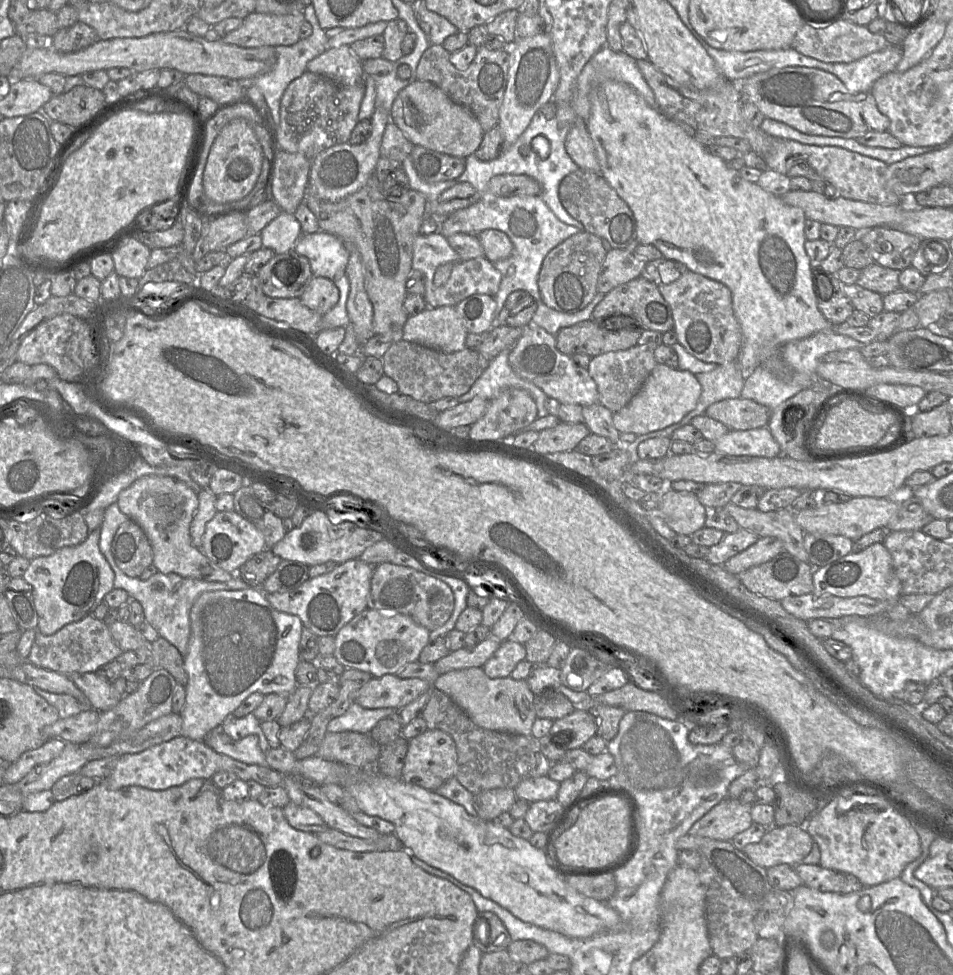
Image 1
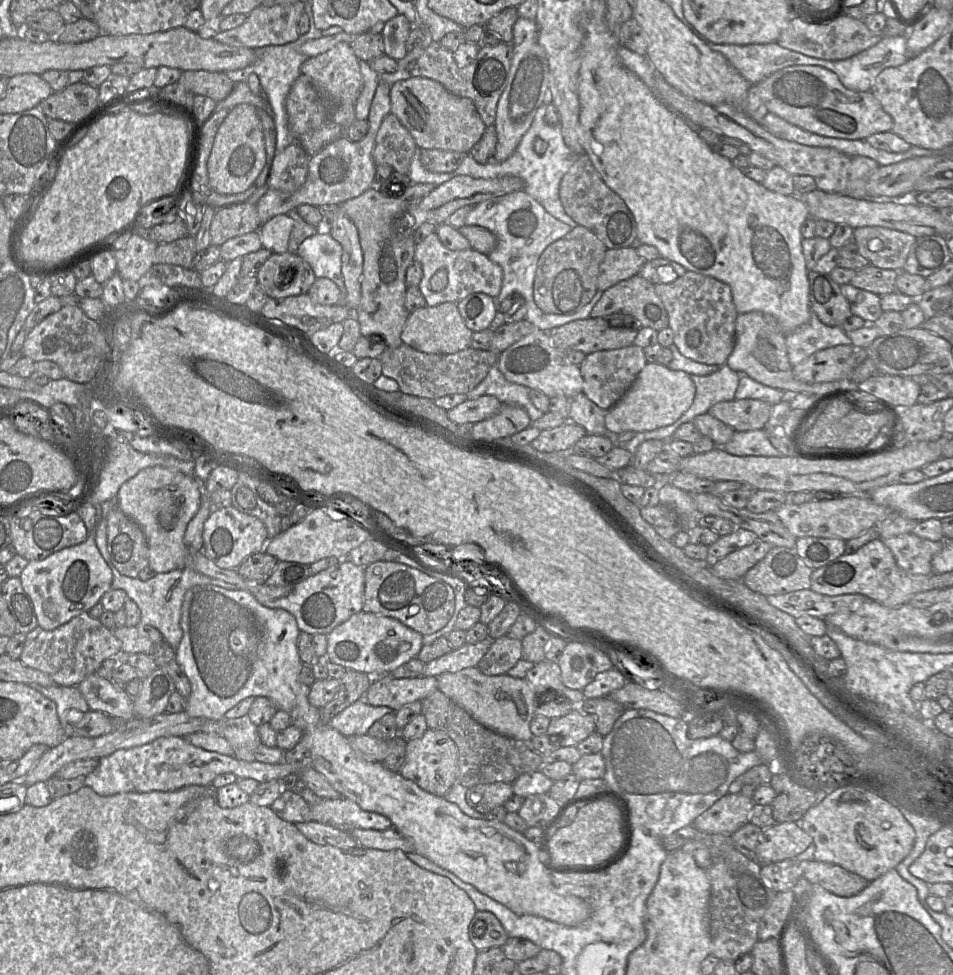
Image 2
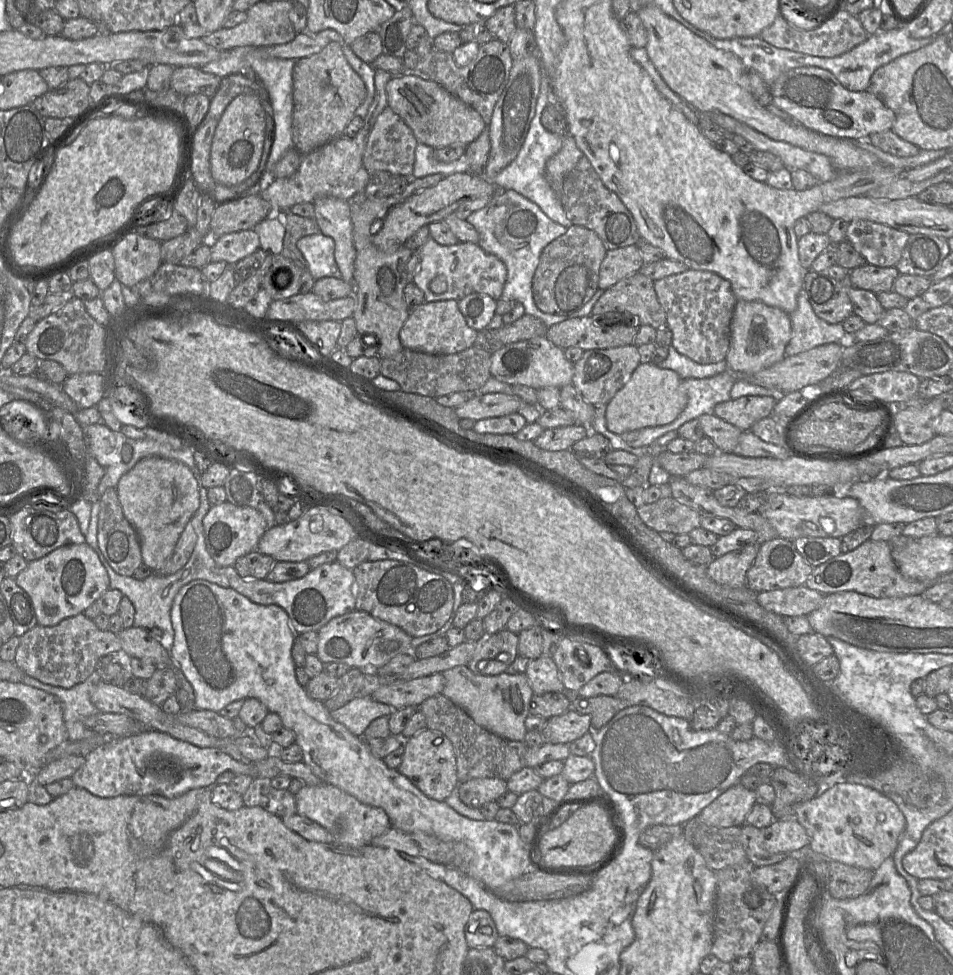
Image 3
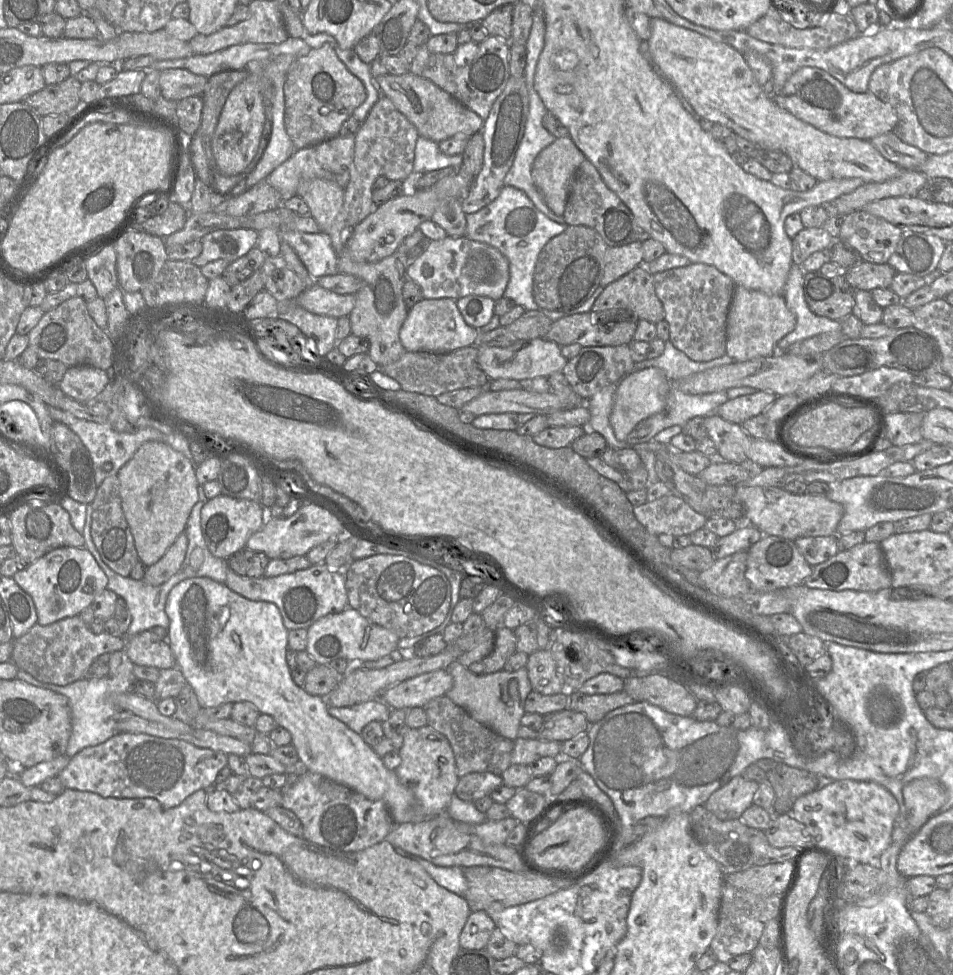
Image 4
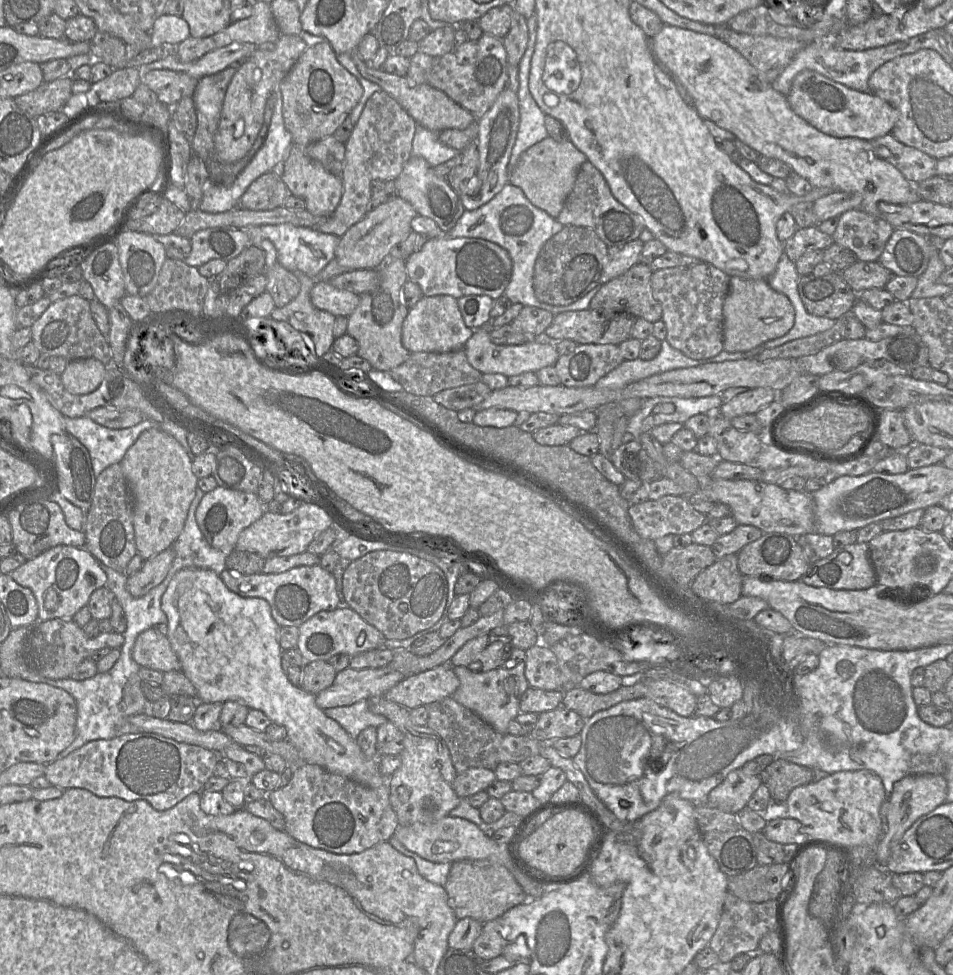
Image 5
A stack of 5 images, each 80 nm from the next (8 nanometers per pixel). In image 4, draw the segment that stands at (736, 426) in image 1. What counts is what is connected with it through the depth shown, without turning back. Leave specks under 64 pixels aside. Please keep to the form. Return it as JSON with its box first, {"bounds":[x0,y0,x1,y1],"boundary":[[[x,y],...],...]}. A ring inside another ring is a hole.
{"bounds":[715,390,776,425],"boundary":[[[757,390],[752,394],[727,400],[715,413],[728,422],[741,425],[747,419],[763,414],[776,398],[771,392]]]}

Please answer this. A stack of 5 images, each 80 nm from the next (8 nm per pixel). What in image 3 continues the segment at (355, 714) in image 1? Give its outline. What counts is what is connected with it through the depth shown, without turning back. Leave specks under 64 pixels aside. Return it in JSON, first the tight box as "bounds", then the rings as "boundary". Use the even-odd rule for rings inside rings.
{"bounds":[330,697,392,737],"boundary":[[[357,697],[330,712],[332,719],[344,725],[356,737],[363,737],[365,729],[375,719],[389,717],[392,709],[371,697]]]}

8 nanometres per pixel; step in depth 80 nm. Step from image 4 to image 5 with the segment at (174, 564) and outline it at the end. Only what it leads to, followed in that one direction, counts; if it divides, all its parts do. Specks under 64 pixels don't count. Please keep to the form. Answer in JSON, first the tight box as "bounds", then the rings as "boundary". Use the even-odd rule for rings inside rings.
{"bounds":[126,547,175,597],"boundary":[[[172,547],[146,559],[142,567],[127,577],[126,588],[134,597],[147,594],[167,576],[175,558]]]}

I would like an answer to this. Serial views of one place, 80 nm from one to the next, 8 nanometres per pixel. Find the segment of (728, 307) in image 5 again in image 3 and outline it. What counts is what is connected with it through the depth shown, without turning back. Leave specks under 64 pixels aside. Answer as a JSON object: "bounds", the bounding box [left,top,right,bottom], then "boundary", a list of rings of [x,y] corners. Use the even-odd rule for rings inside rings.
{"bounds":[725,300,791,374],"boundary":[[[736,300],[730,324],[730,345],[725,358],[728,370],[734,374],[752,374],[781,361],[791,333],[788,313],[760,301]]]}

